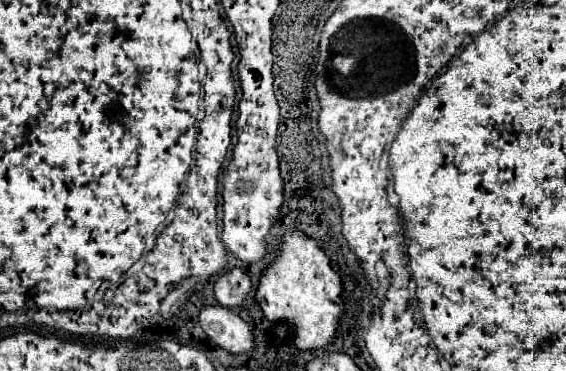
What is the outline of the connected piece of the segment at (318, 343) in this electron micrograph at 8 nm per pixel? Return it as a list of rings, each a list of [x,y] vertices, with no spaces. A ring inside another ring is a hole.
[[[287,231],[277,261],[265,269],[257,295],[265,317],[269,321],[287,321],[295,327],[295,347],[301,351],[317,351],[333,343],[343,317],[343,283],[337,271],[331,269],[329,257],[319,249],[317,241],[303,237],[303,233]]]

